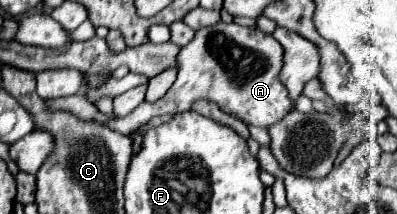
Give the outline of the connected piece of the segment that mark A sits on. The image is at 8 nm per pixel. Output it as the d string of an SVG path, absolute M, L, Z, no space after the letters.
M218 21L210 27L202 27L196 31L194 39L184 45L178 53L178 79L168 89L168 93L158 99L156 103L144 101L136 111L126 117L112 119L112 121L94 121L102 127L110 127L122 135L128 135L142 123L150 121L158 115L176 115L190 111L198 99L214 101L222 111L236 115L248 125L254 127L270 127L280 121L292 107L288 97L288 89L278 79L278 71L282 67L284 49L280 43L256 29L256 27L242 27L236 23Z

